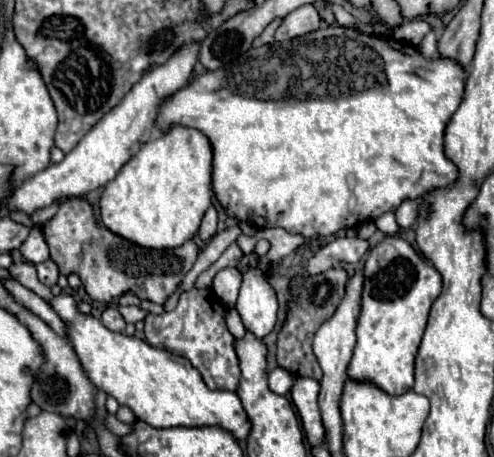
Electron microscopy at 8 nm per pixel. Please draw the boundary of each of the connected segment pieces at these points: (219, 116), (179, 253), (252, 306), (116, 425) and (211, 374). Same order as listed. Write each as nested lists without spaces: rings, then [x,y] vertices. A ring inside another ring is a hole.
[[[324,26],[316,32],[298,36],[288,42],[272,42],[272,44],[260,46],[256,48],[256,58],[254,56],[244,58],[244,60],[226,64],[218,70],[208,70],[202,76],[196,76],[182,90],[178,90],[178,94],[172,94],[170,98],[166,98],[166,102],[162,102],[162,110],[158,110],[156,128],[162,134],[166,134],[170,132],[172,126],[184,126],[184,128],[196,128],[204,136],[208,136],[212,144],[212,152],[214,152],[212,192],[216,194],[220,206],[230,218],[236,218],[238,222],[254,224],[254,228],[264,228],[264,222],[266,222],[268,228],[278,226],[290,234],[302,234],[304,238],[332,236],[338,230],[358,226],[360,216],[362,216],[362,224],[376,220],[380,214],[396,210],[404,200],[414,200],[432,188],[450,186],[458,176],[456,166],[444,156],[444,126],[462,100],[464,70],[454,60],[436,58],[428,62],[422,56],[412,56],[412,54],[420,54],[420,52],[416,52],[410,46],[402,46],[396,40],[392,48],[392,44],[386,38],[380,38],[374,34],[362,34],[354,28],[344,28],[344,26]]]
[[[68,198],[60,202],[56,216],[42,226],[46,242],[50,246],[50,260],[54,260],[62,274],[76,272],[96,302],[110,302],[126,292],[136,294],[140,300],[146,298],[154,304],[164,304],[178,288],[182,276],[196,262],[200,248],[188,240],[180,248],[172,250],[146,250],[140,248],[106,228],[100,228],[94,220],[94,210],[86,200]]]
[[[258,268],[244,274],[236,310],[240,312],[246,330],[254,332],[258,338],[264,338],[274,328],[278,312],[276,292],[270,286],[268,276]]]
[[[108,414],[108,416],[106,416],[106,428],[108,428],[112,434],[116,434],[116,436],[126,436],[126,434],[132,430],[132,424],[124,424],[124,422],[120,422],[114,414]]]
[[[192,288],[180,294],[180,300],[174,310],[164,314],[148,314],[144,334],[150,346],[168,350],[172,354],[180,354],[192,362],[192,366],[202,374],[204,382],[212,390],[236,390],[240,380],[238,358],[234,352],[234,336],[226,328],[226,308],[214,306],[218,300],[212,298],[212,290]]]

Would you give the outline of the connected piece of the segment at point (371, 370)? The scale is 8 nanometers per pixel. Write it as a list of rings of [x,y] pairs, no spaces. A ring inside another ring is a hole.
[[[390,236],[390,254],[372,254],[372,264],[368,264],[364,276],[358,342],[348,366],[348,378],[370,382],[390,396],[400,396],[412,390],[414,358],[426,328],[430,306],[440,294],[442,278],[438,270],[400,236]]]

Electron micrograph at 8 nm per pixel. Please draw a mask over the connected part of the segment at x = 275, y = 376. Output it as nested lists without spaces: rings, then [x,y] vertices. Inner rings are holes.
[[[276,368],[268,374],[268,384],[270,384],[270,390],[276,392],[276,394],[286,394],[292,384],[294,384],[294,378],[290,376],[290,372],[286,372],[284,368]]]

